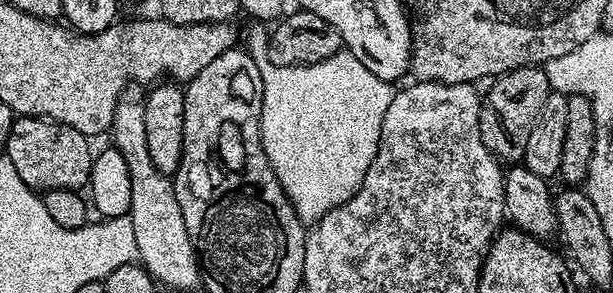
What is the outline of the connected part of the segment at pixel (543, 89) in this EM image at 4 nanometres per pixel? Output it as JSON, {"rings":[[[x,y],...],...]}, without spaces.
{"rings":[[[524,65],[521,69],[503,73],[501,77],[496,78],[494,87],[491,87],[489,93],[480,102],[480,134],[482,135],[482,143],[492,152],[493,157],[504,163],[523,162],[526,143],[530,139],[530,131],[534,131],[534,123],[546,103],[549,92],[548,80],[543,68],[535,65]]]}

